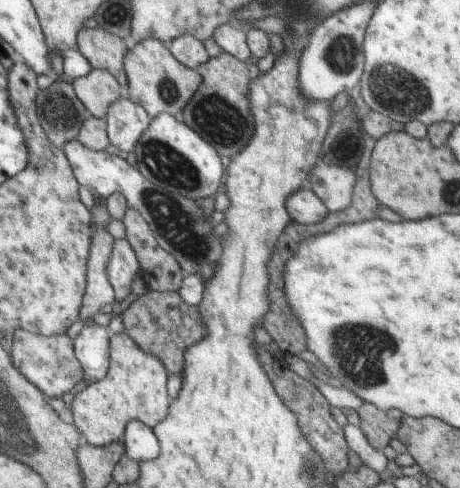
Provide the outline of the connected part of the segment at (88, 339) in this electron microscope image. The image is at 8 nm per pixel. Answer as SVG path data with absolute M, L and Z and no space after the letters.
M89 321L74 339L75 356L83 368L86 386L103 380L107 374L110 358L110 333Z

